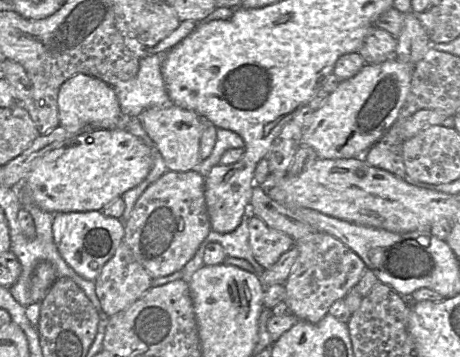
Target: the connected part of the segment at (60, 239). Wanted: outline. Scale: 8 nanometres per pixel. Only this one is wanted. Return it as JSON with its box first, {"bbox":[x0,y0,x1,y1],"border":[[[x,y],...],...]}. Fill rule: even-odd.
{"bbox":[53,211,125,281],"border":[[[87,211],[87,212],[61,212],[61,213],[55,213],[54,221],[53,221],[53,240],[54,243],[62,256],[62,258],[65,260],[65,262],[81,277],[94,281],[99,276],[103,266],[106,264],[106,262],[114,255],[116,249],[118,246],[124,242],[124,235],[125,235],[125,224],[122,221],[122,219],[117,219],[113,217],[106,216],[102,211]],[[96,262],[98,264],[97,269],[93,269],[91,267],[91,263]]]}

